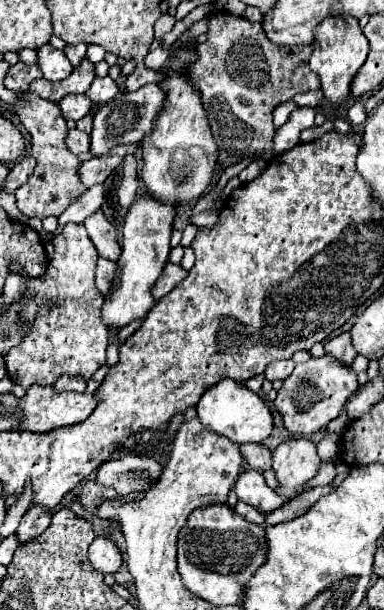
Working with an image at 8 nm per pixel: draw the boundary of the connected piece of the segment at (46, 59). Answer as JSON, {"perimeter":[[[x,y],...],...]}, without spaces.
{"perimeter":[[[43,45],[41,49],[37,49],[37,57],[39,57],[39,69],[43,71],[43,77],[47,81],[63,81],[73,71],[65,53],[53,49],[51,45]]]}

